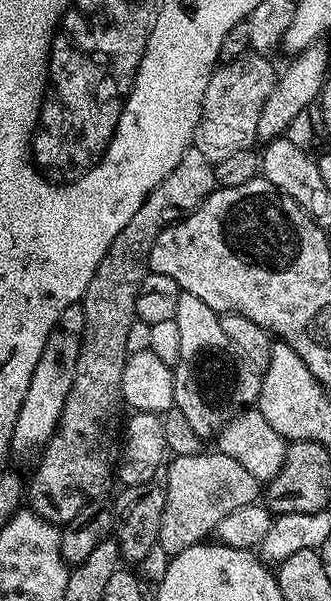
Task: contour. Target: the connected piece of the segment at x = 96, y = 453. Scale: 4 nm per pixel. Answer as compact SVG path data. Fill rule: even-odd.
M194 145L187 148L186 153L181 157L181 161L177 161L177 169L173 169L173 173L169 173L169 177L165 177L165 181L161 181L161 185L157 185L149 193L149 197L145 197L145 201L141 205L141 209L137 209L137 213L133 213L133 218L129 220L129 225L125 225L125 229L121 229L121 233L117 233L117 237L113 237L113 245L109 245L109 249L105 253L105 257L101 261L101 265L97 265L97 273L93 273L93 281L89 281L87 292L83 294L82 304L85 309L85 333L81 341L81 353L77 357L77 373L73 377L73 389L69 389L69 397L65 401L65 409L59 418L59 424L51 439L47 442L46 447L42 448L41 454L38 456L39 468L35 471L35 476L32 477L31 483L29 479L29 507L30 510L37 512L43 519L48 519L50 523L56 525L66 525L69 521L73 521L73 517L77 517L77 513L81 513L81 509L85 509L85 505L89 505L94 499L104 498L108 494L107 486L111 483L111 458L116 458L117 455L117 440L121 435L121 428L125 423L125 404L123 402L123 394L121 393L121 373L125 373L125 361L129 354L125 340L129 337L129 325L133 325L136 321L135 317L135 302L137 301L137 289L141 285L141 281L149 273L147 262L149 261L149 253L153 249L153 241L157 241L159 234L171 226L172 223L178 223L191 212L196 211L203 204L211 192L215 190L216 184L214 179L215 163L205 157L205 153L201 153Z

